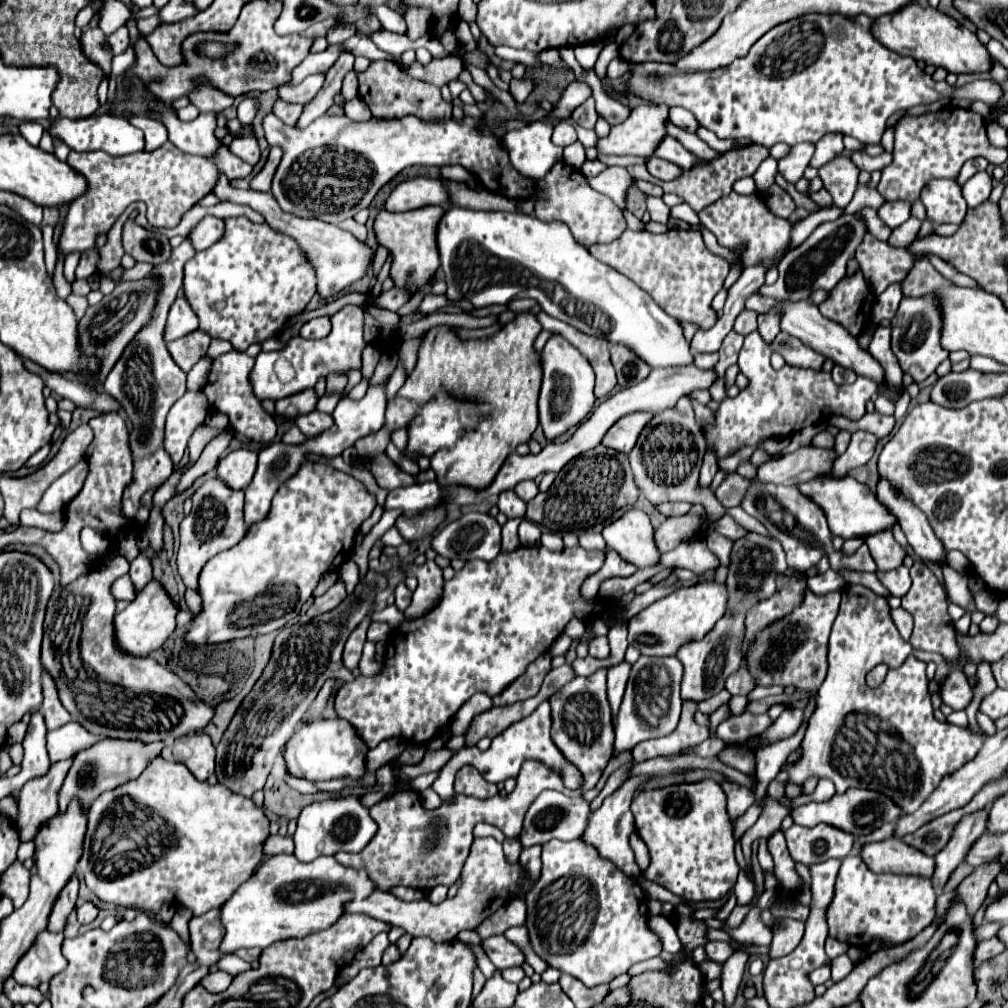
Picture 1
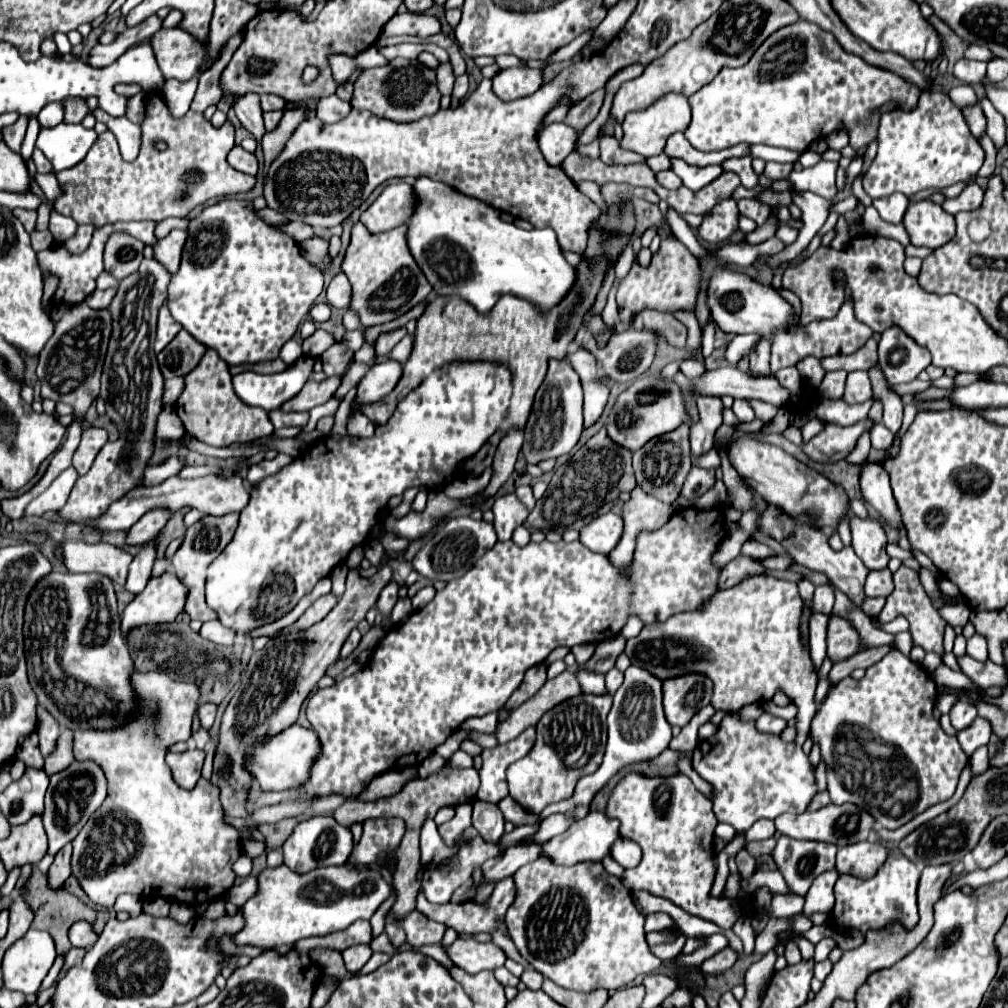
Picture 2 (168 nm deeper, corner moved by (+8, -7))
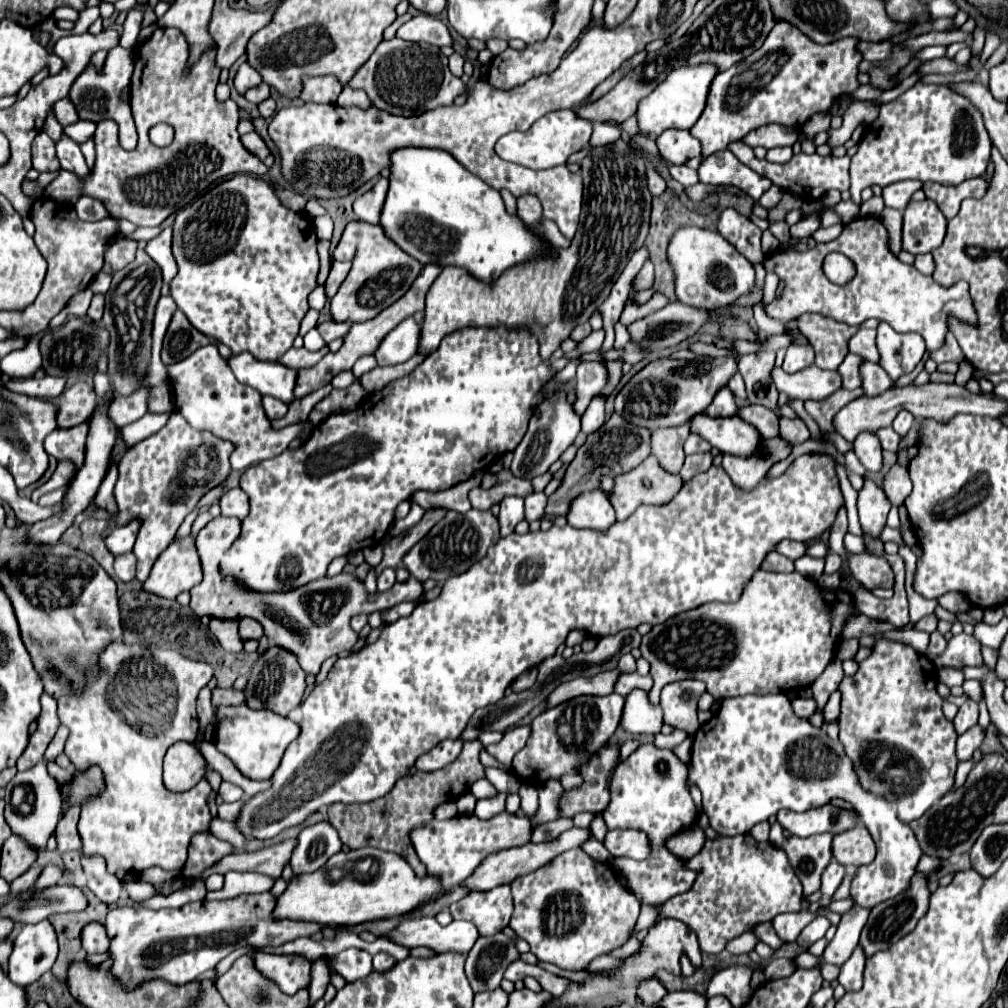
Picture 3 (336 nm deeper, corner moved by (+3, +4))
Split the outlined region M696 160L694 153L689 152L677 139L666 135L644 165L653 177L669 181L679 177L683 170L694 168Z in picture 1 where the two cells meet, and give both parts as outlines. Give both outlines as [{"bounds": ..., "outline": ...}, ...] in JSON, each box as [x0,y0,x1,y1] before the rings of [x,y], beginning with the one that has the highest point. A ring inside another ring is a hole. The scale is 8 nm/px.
[{"bounds":[653,135,697,170],"outline":[[[670,135],[663,137],[655,148],[653,156],[672,161],[675,165],[682,167],[683,170],[694,168],[697,160],[694,153],[689,152],[677,139],[670,137]]]},{"bounds":[644,156,683,181],"outline":[[[649,156],[649,160],[646,162],[647,163],[644,165],[647,167],[647,171],[649,171],[653,177],[663,181],[676,179],[683,173],[682,167],[675,165],[672,161],[667,161],[666,159]]]}]

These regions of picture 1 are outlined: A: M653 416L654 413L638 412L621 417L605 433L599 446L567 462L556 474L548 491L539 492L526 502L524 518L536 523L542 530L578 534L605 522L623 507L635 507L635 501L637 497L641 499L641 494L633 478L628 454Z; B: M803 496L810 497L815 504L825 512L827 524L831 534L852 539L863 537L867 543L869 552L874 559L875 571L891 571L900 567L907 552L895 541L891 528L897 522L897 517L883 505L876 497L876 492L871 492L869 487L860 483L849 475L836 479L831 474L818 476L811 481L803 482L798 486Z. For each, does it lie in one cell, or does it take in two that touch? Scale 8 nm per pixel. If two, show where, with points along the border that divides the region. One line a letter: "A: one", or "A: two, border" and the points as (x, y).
A: two, border (600, 444), (614, 449), (627, 454)
B: two, border (890, 530), (884, 529), (863, 537)

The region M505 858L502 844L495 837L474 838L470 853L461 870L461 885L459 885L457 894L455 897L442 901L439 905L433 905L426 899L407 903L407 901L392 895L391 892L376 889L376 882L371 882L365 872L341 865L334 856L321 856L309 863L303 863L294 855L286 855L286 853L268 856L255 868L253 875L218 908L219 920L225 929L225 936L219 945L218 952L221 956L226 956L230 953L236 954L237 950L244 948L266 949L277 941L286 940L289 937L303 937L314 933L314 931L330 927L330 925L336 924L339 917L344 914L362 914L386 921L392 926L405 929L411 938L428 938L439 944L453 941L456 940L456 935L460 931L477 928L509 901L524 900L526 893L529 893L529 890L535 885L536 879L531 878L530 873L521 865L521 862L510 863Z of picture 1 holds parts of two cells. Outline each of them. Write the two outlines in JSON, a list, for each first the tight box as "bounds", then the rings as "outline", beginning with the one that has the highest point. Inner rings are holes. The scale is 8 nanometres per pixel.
[{"bounds":[344,837,536,944],"outline":[[[495,837],[474,838],[470,853],[461,870],[461,885],[455,897],[446,899],[439,905],[433,905],[426,899],[407,903],[392,895],[391,892],[376,889],[368,897],[346,901],[344,914],[362,914],[386,921],[392,926],[405,929],[411,938],[428,938],[439,944],[456,940],[456,935],[460,931],[477,928],[509,901],[524,900],[526,893],[529,893],[535,885],[536,879],[531,878],[521,862],[510,863],[505,858],[502,844]]]},{"bounds":[219,853,376,956],"outline":[[[281,853],[265,857],[253,875],[242,883],[227,901],[223,902],[219,911],[219,920],[225,929],[225,936],[219,945],[221,956],[236,954],[239,949],[260,947],[266,949],[277,941],[289,937],[303,937],[314,931],[323,930],[336,924],[344,915],[346,901],[363,899],[376,891],[376,882],[371,882],[365,872],[341,865],[334,856],[321,856],[309,863],[299,861],[294,855]]]}]

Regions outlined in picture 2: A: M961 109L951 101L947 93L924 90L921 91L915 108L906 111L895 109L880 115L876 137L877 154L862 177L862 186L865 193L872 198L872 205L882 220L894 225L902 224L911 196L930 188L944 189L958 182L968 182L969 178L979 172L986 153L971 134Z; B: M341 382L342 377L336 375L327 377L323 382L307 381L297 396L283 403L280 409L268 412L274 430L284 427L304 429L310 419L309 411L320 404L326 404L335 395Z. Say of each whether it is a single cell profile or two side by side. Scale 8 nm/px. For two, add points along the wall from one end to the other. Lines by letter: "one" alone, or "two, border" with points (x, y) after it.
A: two, border (909, 197), (899, 191), (895, 191), (883, 197), (872, 199)
B: two, border (279, 409), (284, 411), (306, 411), (308, 413)

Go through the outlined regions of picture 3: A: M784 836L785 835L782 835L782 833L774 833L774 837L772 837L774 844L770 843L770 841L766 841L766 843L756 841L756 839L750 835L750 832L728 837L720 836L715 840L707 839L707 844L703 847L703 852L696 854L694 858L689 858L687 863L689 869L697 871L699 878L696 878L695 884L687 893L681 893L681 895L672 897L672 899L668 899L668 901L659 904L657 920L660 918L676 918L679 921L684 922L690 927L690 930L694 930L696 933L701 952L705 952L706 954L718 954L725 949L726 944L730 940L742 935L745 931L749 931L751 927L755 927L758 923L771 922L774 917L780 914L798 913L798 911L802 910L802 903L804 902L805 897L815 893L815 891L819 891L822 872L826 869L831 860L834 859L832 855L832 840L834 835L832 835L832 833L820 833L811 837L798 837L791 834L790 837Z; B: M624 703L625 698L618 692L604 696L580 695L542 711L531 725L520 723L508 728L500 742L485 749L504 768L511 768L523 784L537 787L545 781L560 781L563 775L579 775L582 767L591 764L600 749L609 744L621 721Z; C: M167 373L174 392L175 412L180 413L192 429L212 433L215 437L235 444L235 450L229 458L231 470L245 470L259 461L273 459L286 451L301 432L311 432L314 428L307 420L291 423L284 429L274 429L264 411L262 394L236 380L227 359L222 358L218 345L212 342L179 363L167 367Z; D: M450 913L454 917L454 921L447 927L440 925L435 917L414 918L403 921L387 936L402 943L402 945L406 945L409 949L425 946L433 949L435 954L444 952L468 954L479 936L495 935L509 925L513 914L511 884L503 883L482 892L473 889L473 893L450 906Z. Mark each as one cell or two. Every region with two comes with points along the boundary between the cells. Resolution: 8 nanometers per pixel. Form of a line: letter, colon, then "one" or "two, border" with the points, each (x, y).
A: two, border (772, 844), (779, 848), (786, 856), (795, 876), (800, 881), (804, 897)
B: two, border (531, 725), (531, 732), (524, 746), (512, 758), (511, 767)
C: one
D: two, border (454, 920), (469, 920), (476, 927), (479, 935)

